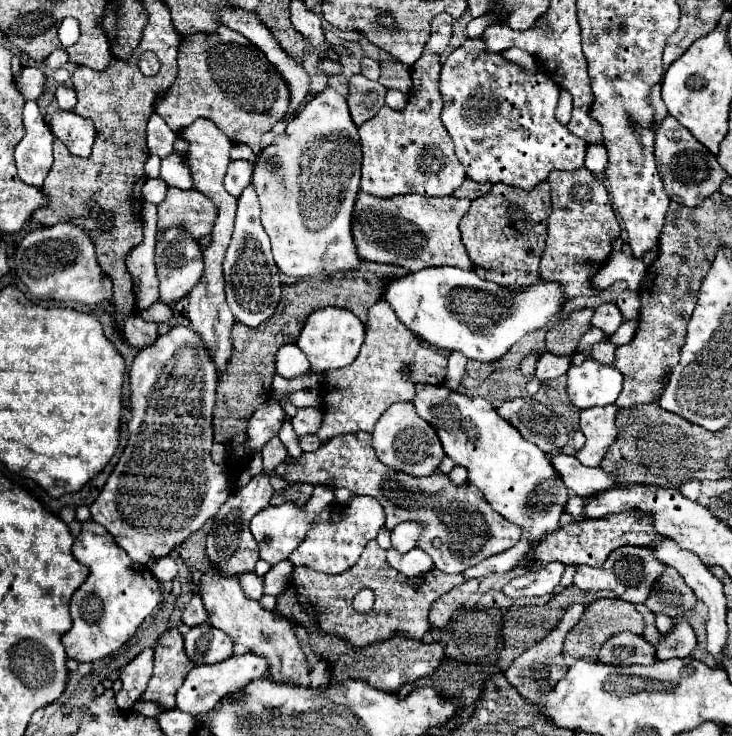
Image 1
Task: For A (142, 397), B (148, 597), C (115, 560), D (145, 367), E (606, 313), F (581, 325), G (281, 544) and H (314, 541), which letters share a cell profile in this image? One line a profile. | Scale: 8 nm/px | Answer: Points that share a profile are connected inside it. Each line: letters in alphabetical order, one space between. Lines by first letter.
A D
B C
E
F
G
H

